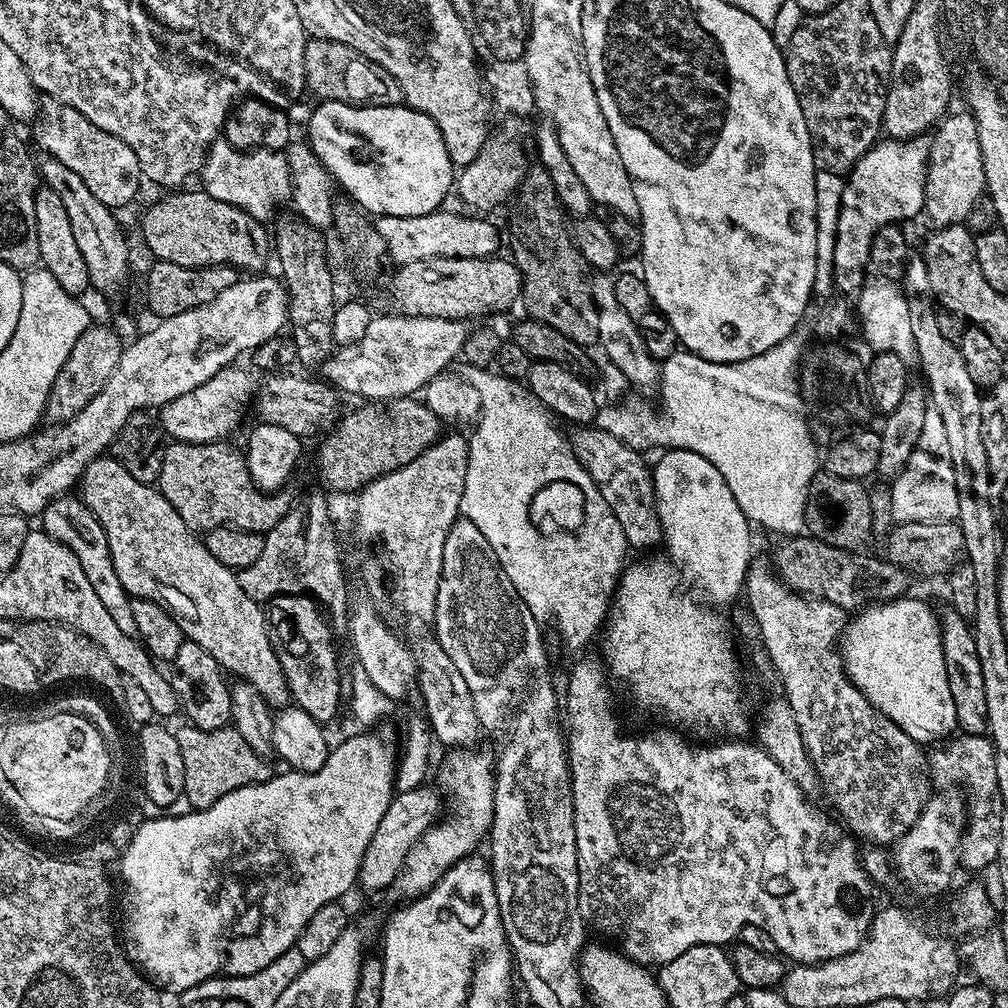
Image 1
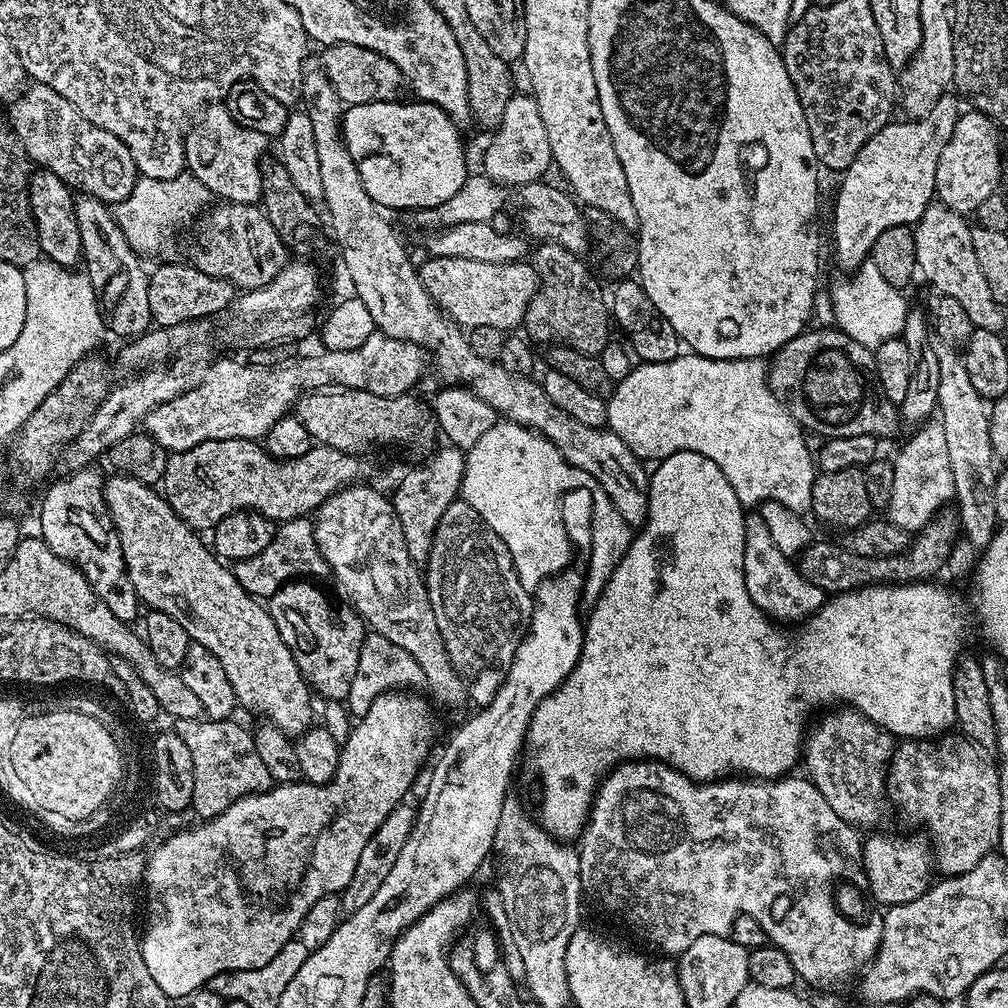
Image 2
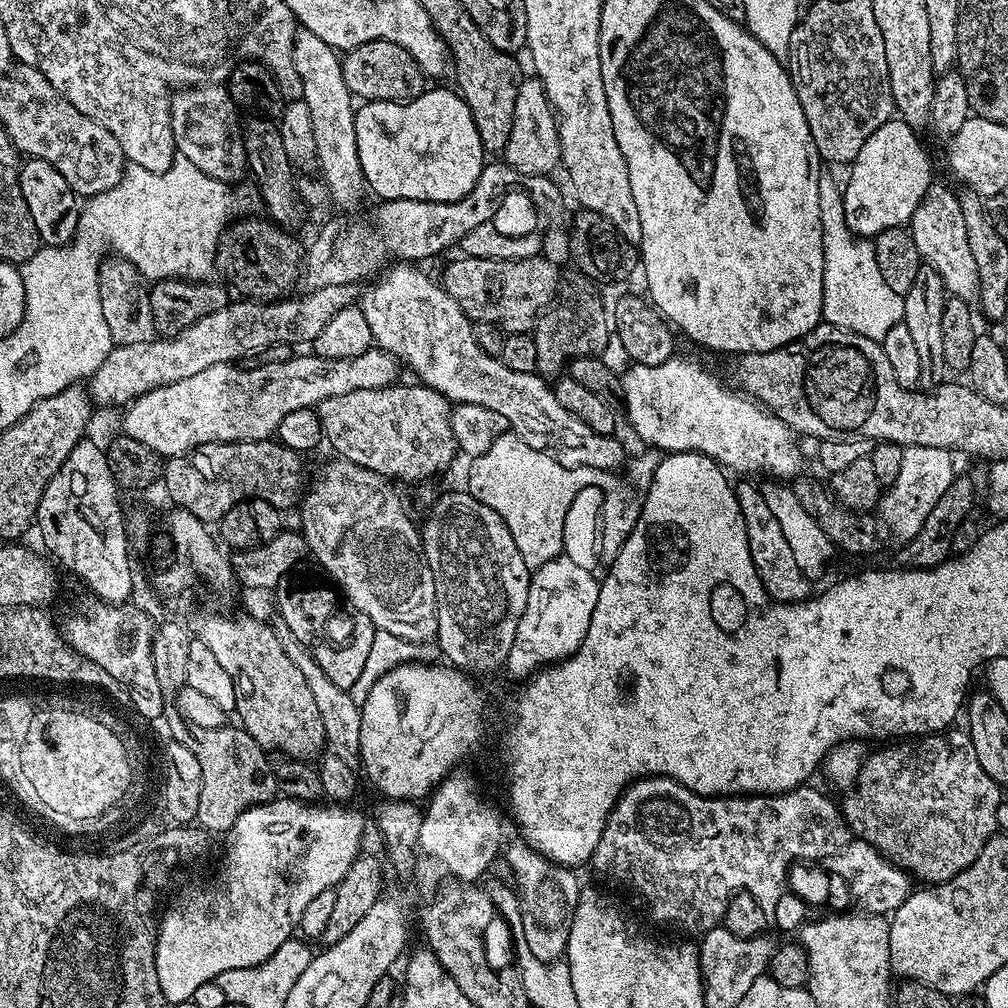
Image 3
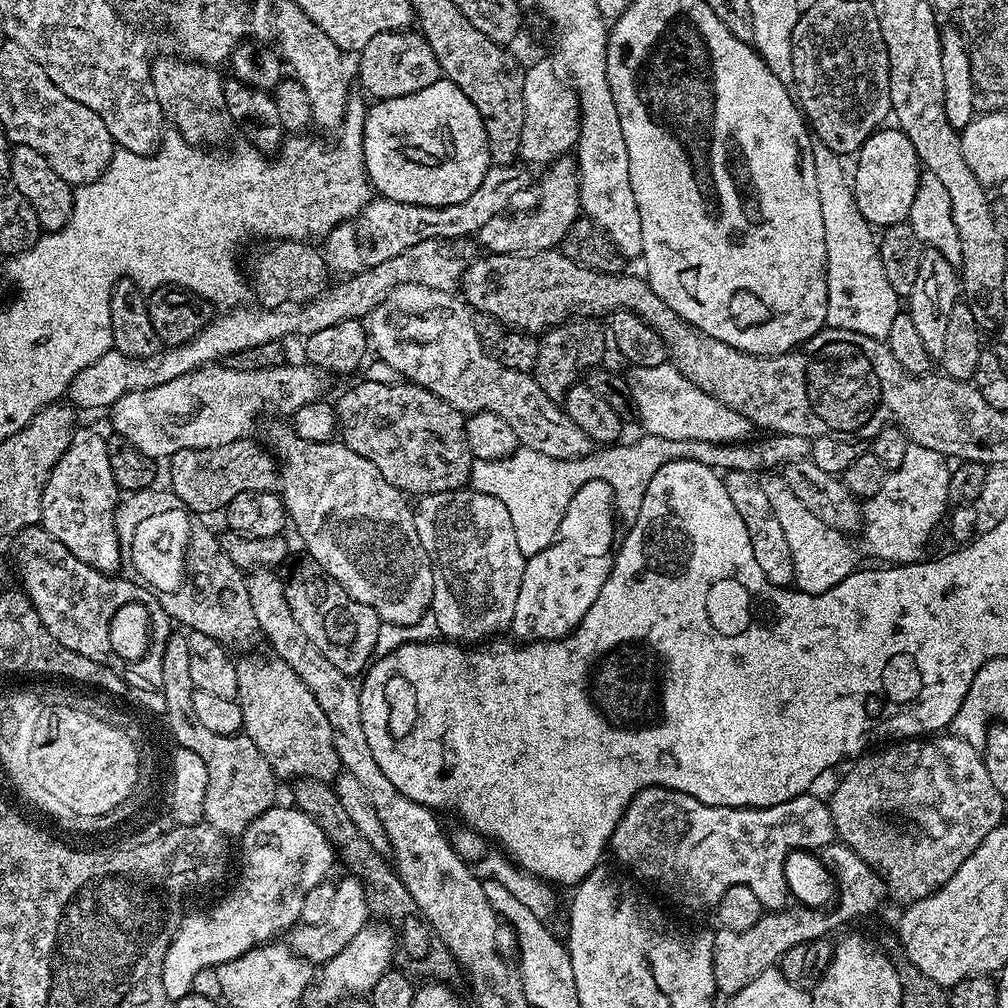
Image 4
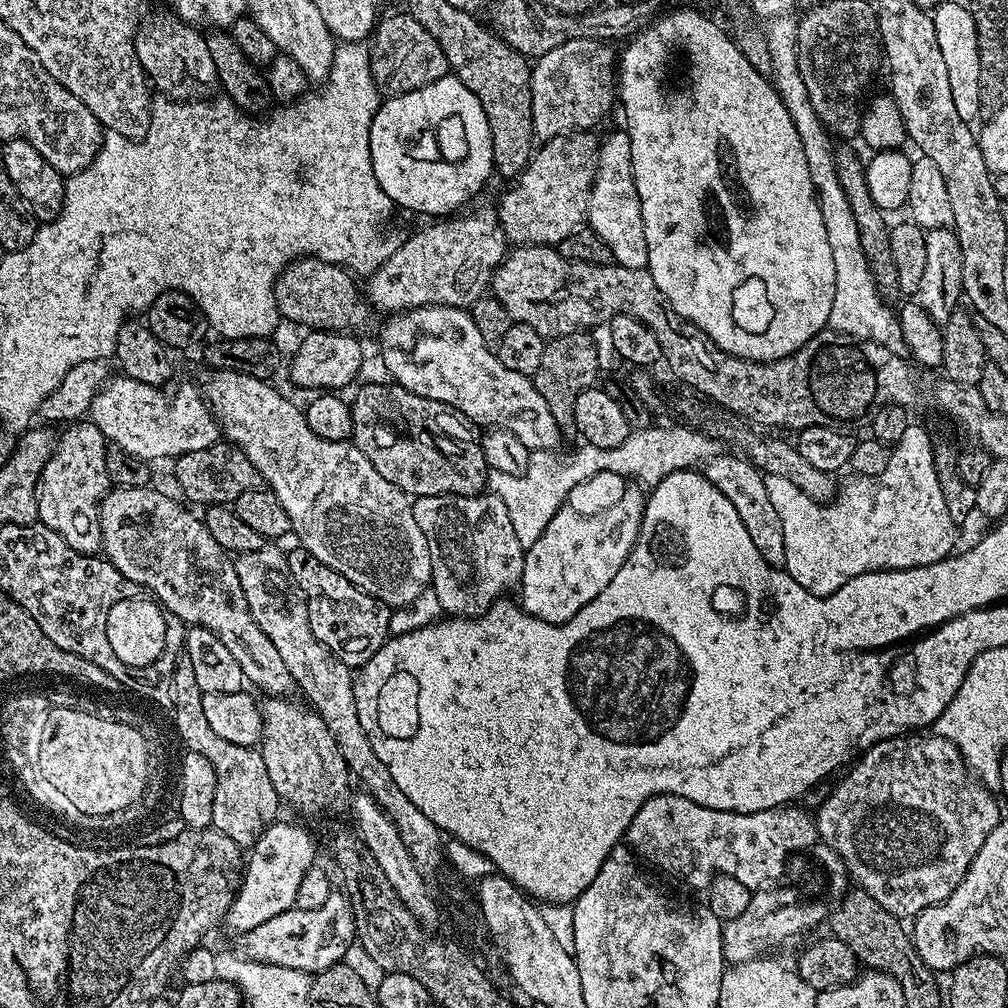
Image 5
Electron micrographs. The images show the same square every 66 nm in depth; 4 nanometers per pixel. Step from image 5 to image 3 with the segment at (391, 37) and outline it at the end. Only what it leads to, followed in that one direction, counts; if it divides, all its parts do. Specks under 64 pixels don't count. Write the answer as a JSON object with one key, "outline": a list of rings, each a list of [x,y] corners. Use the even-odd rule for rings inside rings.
{"outline":[[[385,40],[366,42],[357,48],[349,48],[342,56],[342,74],[353,97],[361,101],[413,100],[426,91],[426,77],[414,58],[402,46]]]}

